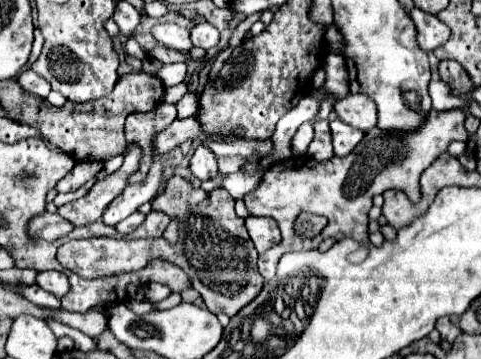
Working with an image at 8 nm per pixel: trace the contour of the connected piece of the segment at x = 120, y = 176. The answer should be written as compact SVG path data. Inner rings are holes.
M131 143L125 153L125 163L121 165L121 169L107 175L105 179L99 179L87 191L87 195L59 207L57 211L77 227L95 223L103 215L105 207L121 193L121 189L129 185L129 177L139 169L139 163L141 163L141 147Z

